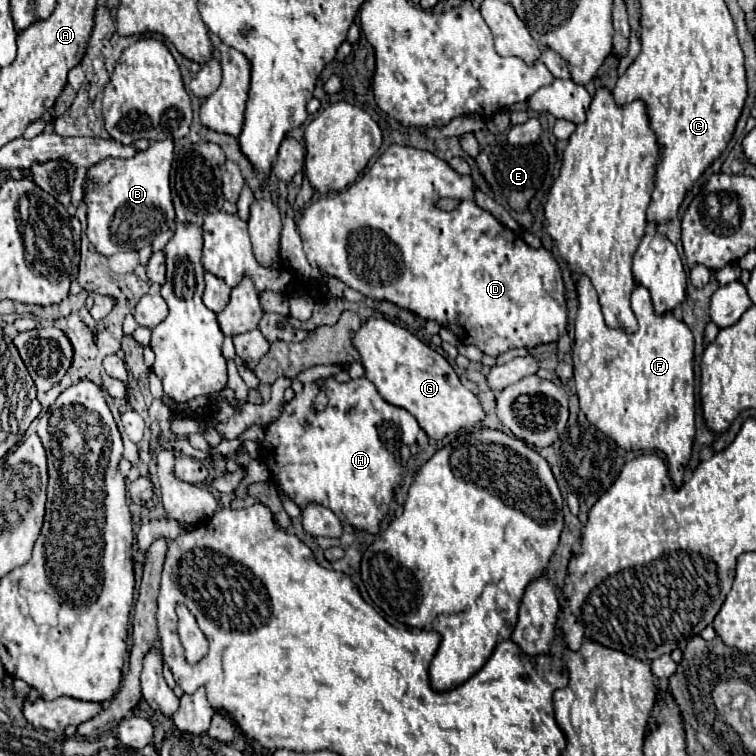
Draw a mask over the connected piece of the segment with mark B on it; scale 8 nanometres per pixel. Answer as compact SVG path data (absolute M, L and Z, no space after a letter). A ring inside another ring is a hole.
M152 141L146 151L130 159L104 159L90 167L84 189L88 201L88 239L110 257L118 251L138 251L154 237L174 225L174 205L170 195L170 165L174 159L174 141Z

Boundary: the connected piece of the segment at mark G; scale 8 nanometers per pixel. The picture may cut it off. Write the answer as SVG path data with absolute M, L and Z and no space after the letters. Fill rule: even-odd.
M376 317L360 327L354 335L354 345L362 357L366 379L376 385L378 393L388 403L410 411L430 439L444 439L446 435L470 429L484 419L478 397L460 383L452 365L410 331L384 317Z

